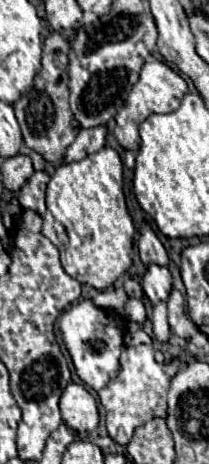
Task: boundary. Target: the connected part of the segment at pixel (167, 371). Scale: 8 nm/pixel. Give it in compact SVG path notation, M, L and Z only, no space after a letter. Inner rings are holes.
M151 345L127 347L121 355L121 373L105 389L99 391L101 405L107 411L107 431L109 437L121 445L127 445L135 427L155 419L167 417L167 391L173 375L177 373L179 359L175 358L169 365L155 361L155 349Z

